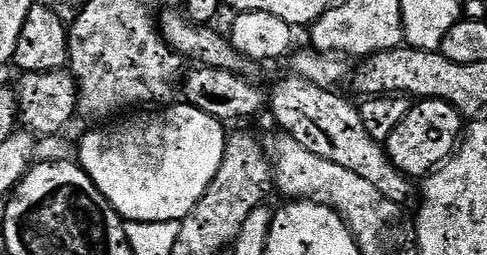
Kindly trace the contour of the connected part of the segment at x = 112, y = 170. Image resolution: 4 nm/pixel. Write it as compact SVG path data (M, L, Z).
M170 104L142 113L145 114L142 118L133 118L130 122L118 121L104 128L90 129L93 130L90 134L79 139L81 169L87 172L95 188L99 188L101 195L122 219L130 222L181 222L199 204L223 164L226 127L199 108L188 104L177 105Z

